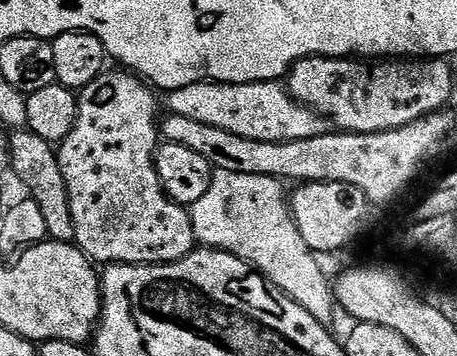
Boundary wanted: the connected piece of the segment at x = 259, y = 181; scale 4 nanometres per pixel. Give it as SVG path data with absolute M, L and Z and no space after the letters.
M214 170L211 187L191 208L193 232L202 248L226 251L244 259L287 297L307 309L315 321L329 325L335 312L335 291L331 279L317 264L318 256L303 241L303 233L295 225L285 187L282 180L271 177Z

